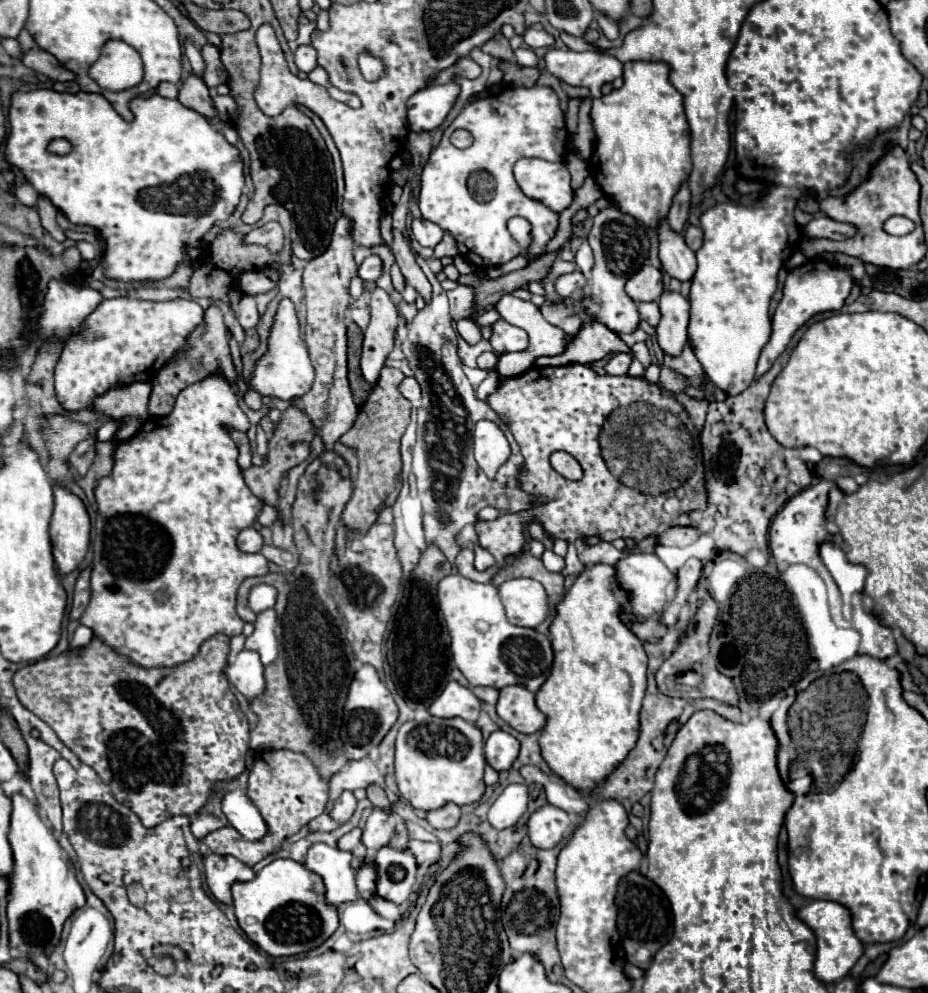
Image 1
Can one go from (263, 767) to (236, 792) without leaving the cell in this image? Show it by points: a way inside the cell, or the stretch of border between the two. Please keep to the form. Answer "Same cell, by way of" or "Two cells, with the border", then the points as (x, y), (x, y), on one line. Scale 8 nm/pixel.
Two cells, with the border (264, 821), (258, 807), (247, 795), (248, 774), (252, 770), (256, 751)

